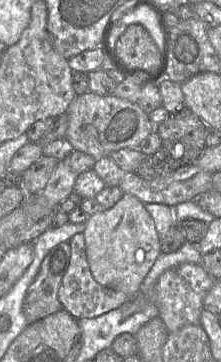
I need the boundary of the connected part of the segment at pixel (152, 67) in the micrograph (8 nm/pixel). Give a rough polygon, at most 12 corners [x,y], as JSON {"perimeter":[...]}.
{"perimeter":[[130,26],[116,41],[120,63],[153,74],[158,47],[143,26]]}

